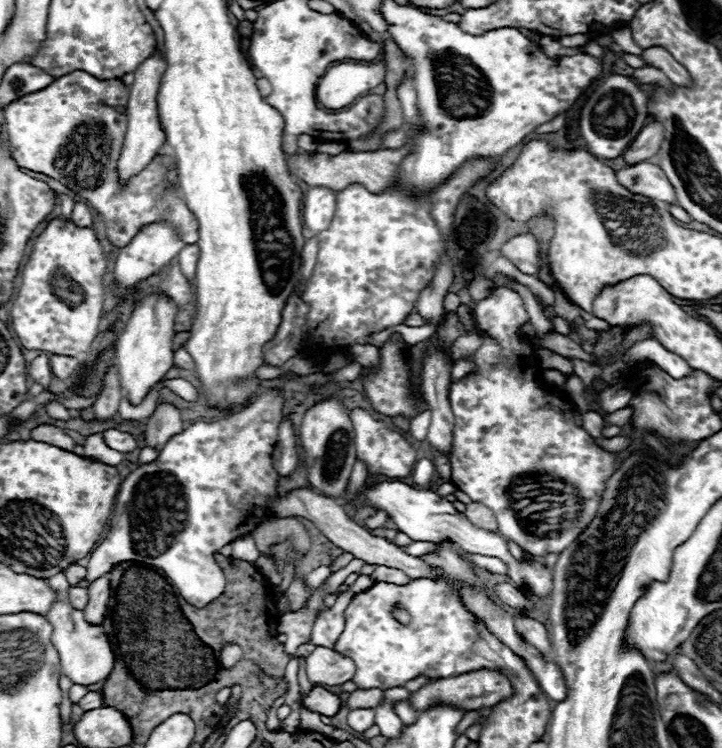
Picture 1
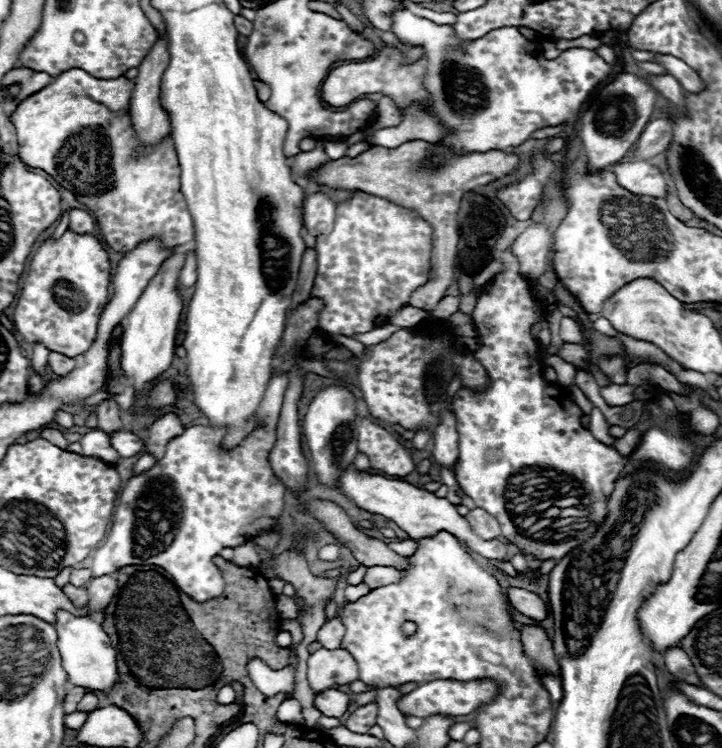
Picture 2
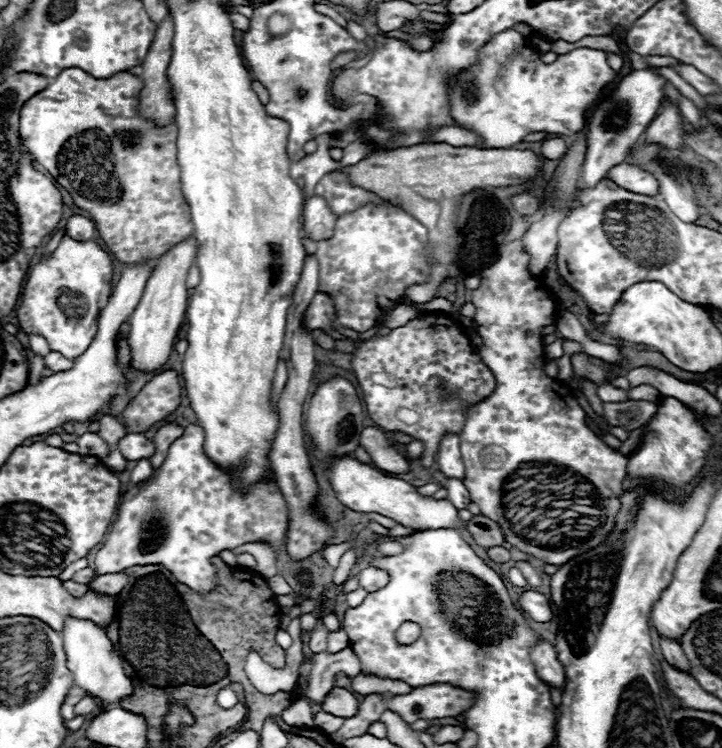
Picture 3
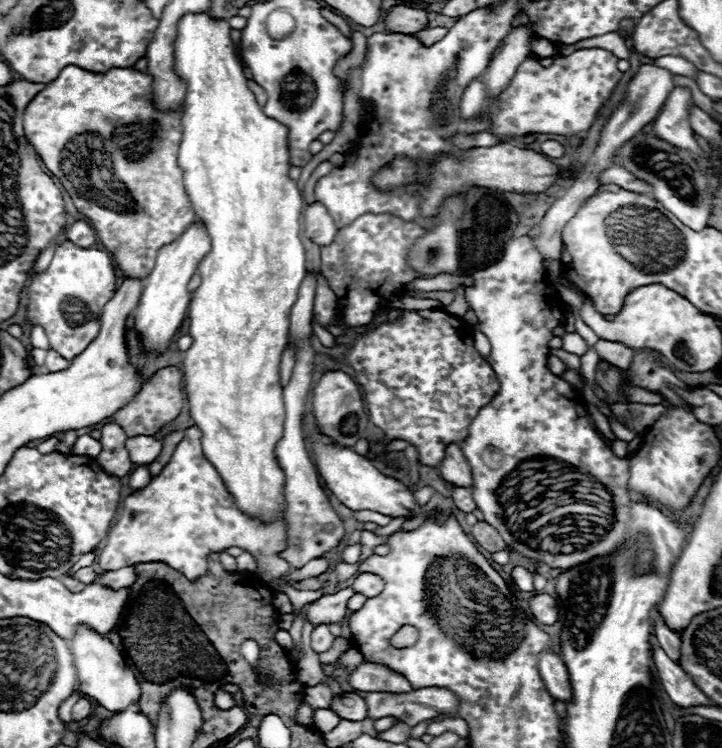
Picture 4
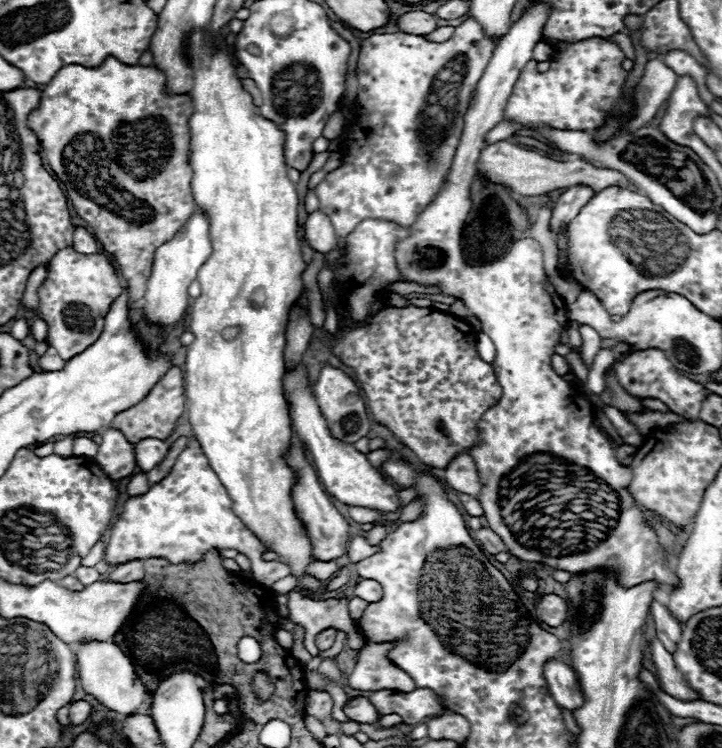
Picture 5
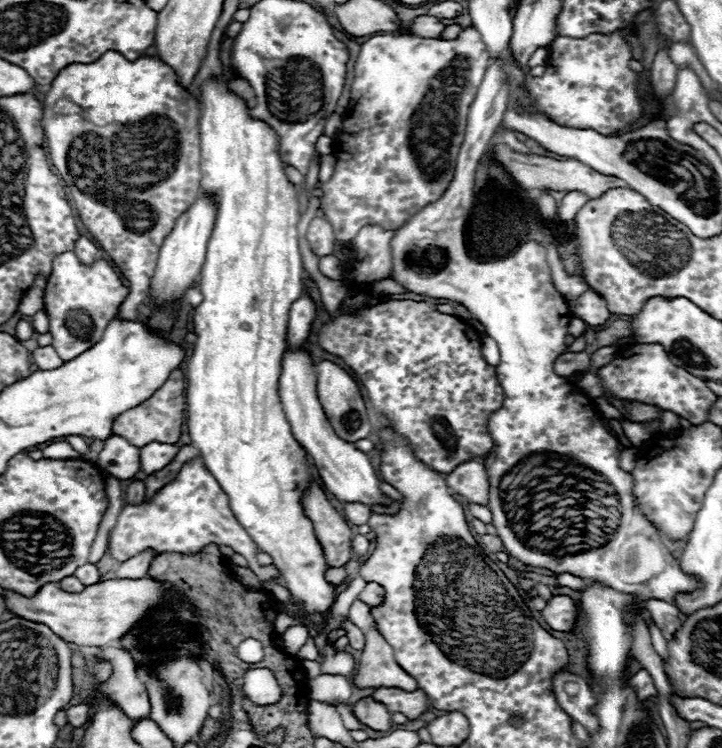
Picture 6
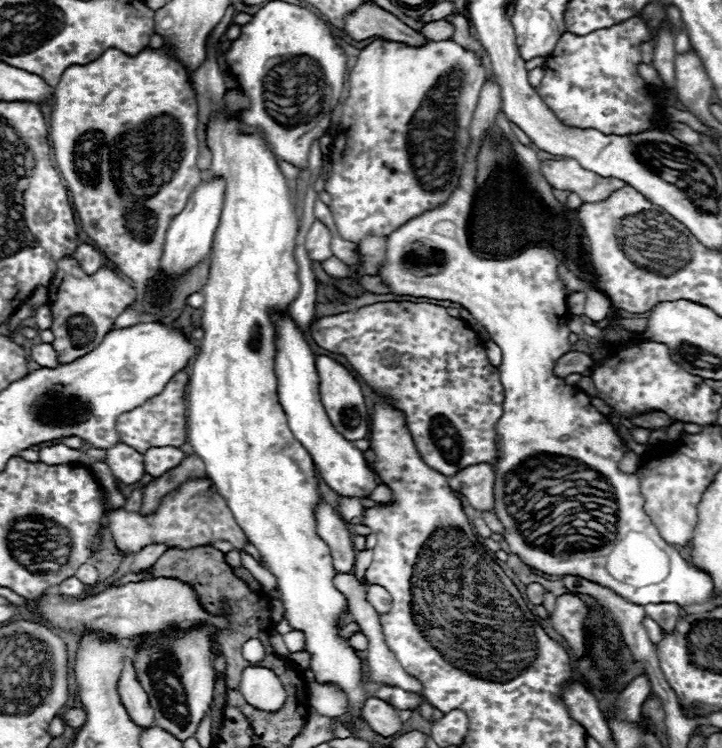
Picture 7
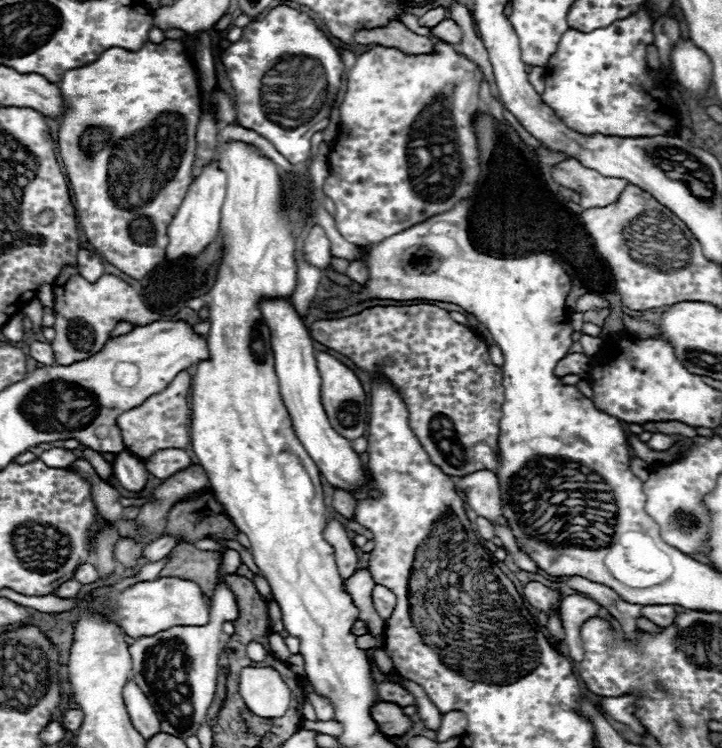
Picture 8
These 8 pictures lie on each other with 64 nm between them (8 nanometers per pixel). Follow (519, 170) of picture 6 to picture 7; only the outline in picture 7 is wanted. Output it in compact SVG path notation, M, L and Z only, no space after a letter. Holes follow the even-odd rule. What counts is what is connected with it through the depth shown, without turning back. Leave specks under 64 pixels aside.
M546 160L542 162L542 174L550 186L576 192L582 202L602 202L620 188L620 180L602 178L582 168L576 160Z

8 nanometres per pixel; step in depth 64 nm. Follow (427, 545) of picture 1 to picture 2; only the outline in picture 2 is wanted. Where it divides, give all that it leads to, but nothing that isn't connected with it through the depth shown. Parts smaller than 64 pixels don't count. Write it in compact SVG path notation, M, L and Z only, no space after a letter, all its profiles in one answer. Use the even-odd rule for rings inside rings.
M402 540L402 542L390 542L388 544L390 550L394 550L400 556L410 556L416 550L416 542L414 540Z

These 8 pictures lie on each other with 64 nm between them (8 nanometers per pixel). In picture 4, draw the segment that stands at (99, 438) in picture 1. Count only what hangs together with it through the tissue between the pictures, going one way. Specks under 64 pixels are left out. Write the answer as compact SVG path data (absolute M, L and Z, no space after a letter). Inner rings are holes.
M84 434L84 436L80 436L80 438L76 440L72 454L76 454L76 456L90 456L90 458L96 458L96 456L100 454L100 450L102 450L100 442L94 440L92 436Z

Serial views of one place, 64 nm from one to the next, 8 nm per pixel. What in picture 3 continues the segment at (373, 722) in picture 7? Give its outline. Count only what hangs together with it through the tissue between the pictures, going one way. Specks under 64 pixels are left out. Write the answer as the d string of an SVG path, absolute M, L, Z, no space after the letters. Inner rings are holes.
M334 688L330 692L330 696L326 696L322 708L334 716L340 716L340 718L352 718L358 714L358 708L360 708L360 702L358 698L344 690L344 688Z

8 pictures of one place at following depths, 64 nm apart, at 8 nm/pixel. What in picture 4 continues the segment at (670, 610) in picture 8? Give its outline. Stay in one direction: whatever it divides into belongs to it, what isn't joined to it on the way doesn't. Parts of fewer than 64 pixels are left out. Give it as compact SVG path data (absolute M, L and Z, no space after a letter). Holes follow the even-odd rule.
M654 612L654 632L656 632L660 648L674 662L678 662L678 658L680 658L680 632L674 632L672 628L668 628L666 622L664 622L664 618L658 612Z

